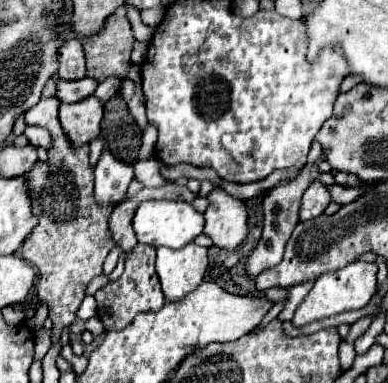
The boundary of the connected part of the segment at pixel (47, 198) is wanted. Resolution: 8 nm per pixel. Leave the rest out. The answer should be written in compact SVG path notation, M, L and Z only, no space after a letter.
M41 98L35 106L25 112L25 122L43 126L51 134L51 148L47 148L47 162L37 160L29 172L23 174L29 186L31 210L39 216L39 224L33 228L31 236L23 242L21 254L39 270L37 296L39 302L49 308L49 318L53 322L51 342L57 344L61 332L73 324L77 310L85 298L89 282L103 274L103 262L109 250L115 246L107 220L115 204L101 206L93 198L93 166L89 164L89 144L75 148L61 128L57 118L59 98Z

